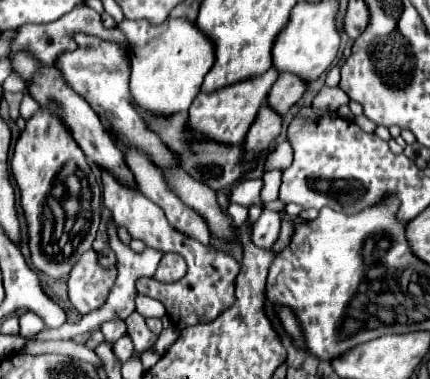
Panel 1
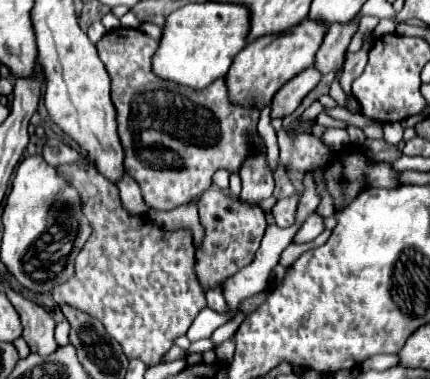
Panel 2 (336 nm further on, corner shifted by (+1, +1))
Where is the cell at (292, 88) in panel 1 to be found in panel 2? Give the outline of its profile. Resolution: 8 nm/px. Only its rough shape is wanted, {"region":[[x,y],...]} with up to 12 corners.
{"region":[[358,16],[348,24],[332,24],[316,52],[320,74],[338,70]]}

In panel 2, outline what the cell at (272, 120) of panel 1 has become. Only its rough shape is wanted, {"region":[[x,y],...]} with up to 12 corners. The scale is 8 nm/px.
{"region":[[308,68],[272,98],[270,118],[284,118],[318,86],[320,74]]}

